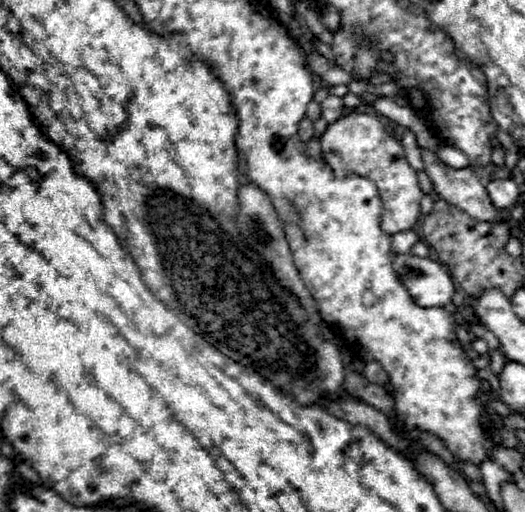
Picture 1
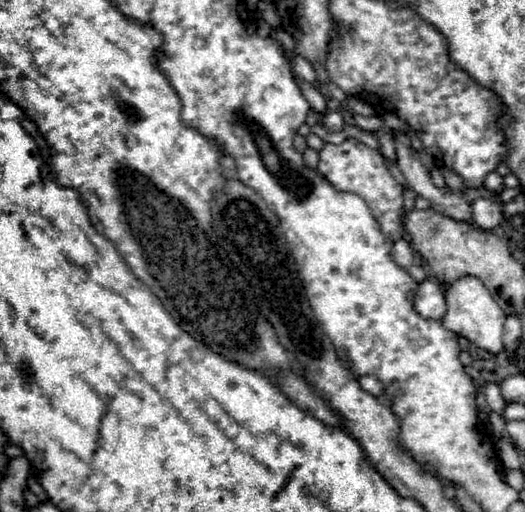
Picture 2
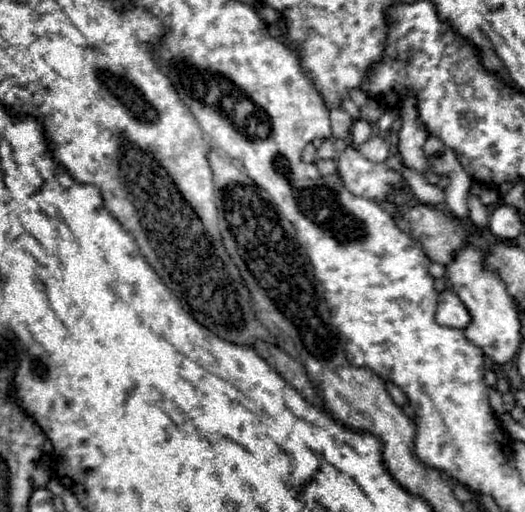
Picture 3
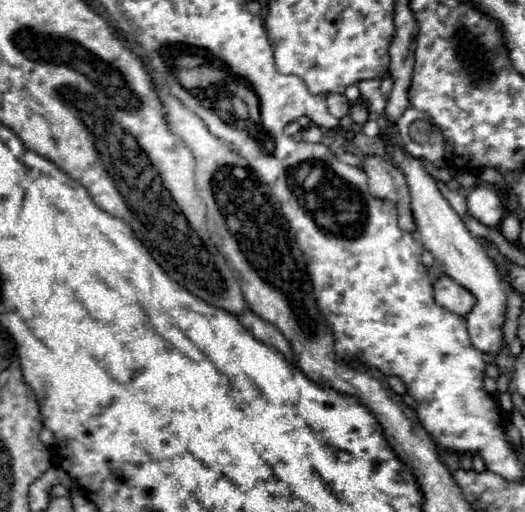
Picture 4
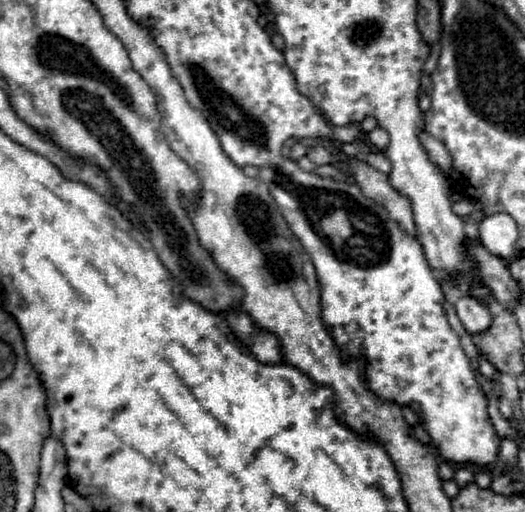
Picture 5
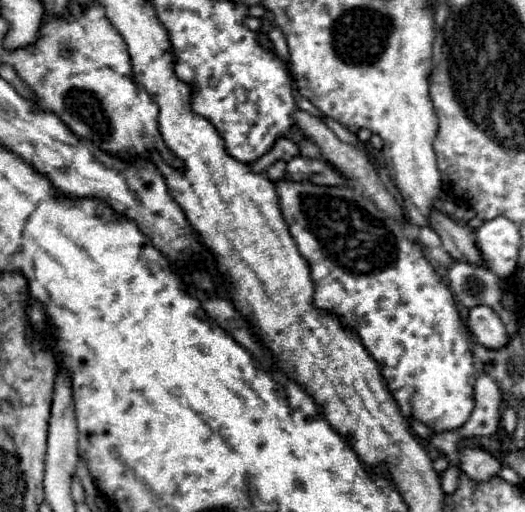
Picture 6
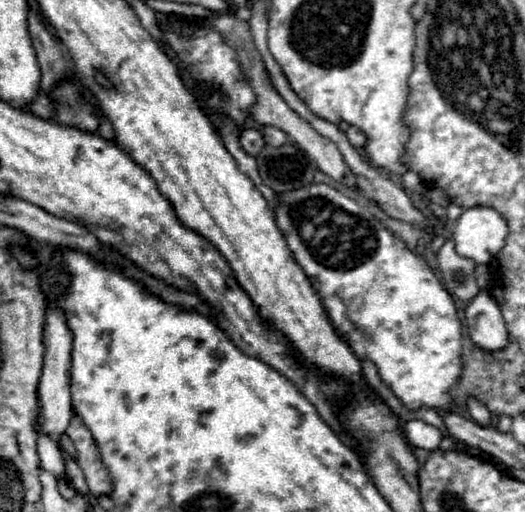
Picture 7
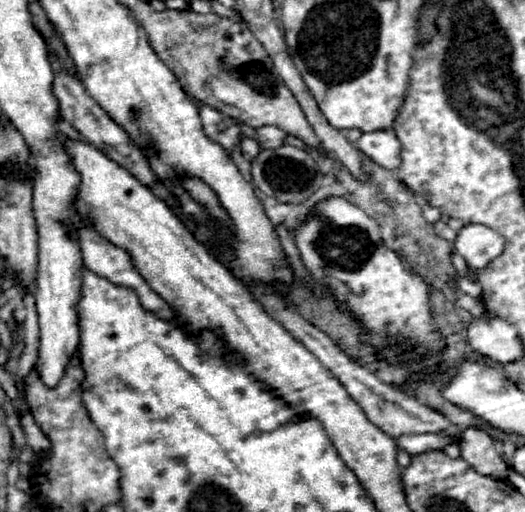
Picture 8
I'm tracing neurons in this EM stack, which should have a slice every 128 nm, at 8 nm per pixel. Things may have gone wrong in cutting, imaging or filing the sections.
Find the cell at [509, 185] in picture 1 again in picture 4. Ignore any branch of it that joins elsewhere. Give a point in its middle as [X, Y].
[485, 202]

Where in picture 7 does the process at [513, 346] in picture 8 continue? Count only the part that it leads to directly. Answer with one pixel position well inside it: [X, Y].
[488, 329]

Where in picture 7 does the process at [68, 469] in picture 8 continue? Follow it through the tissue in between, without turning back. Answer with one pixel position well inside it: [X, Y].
[97, 476]

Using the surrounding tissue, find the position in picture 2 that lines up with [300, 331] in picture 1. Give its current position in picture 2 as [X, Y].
[290, 338]

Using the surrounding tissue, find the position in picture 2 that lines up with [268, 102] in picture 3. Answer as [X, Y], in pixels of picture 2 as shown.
[251, 98]

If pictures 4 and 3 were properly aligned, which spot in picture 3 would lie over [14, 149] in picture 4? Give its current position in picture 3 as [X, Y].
[30, 158]

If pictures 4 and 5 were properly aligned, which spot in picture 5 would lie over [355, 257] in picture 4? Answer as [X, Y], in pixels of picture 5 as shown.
[370, 275]

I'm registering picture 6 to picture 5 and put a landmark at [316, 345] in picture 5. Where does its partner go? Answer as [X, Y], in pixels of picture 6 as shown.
[314, 345]

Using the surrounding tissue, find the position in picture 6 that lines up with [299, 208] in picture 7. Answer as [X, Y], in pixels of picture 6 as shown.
[321, 215]

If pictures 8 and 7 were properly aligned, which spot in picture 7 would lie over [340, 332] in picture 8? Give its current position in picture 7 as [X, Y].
[341, 329]

